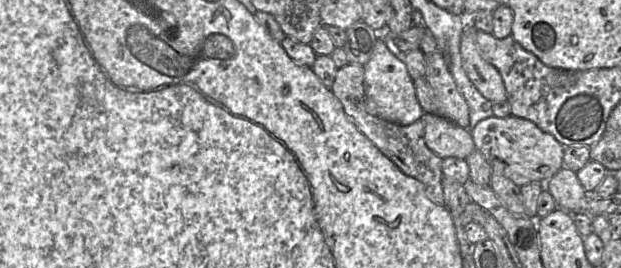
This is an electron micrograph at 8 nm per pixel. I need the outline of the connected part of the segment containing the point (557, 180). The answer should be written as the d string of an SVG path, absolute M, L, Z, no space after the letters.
M563 167L545 182L545 188L552 194L558 208L569 213L580 212L587 192L581 185L577 173Z

